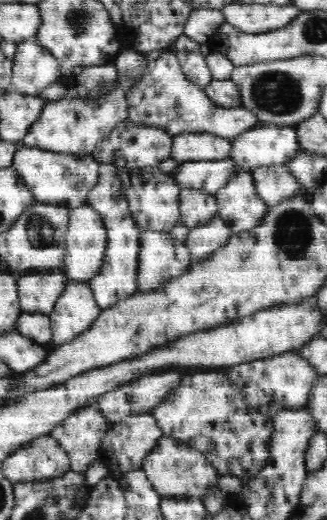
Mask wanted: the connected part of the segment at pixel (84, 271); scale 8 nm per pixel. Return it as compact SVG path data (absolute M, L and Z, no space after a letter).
M81 205L70 209L70 219L66 230L66 252L64 262L59 270L71 280L88 281L100 272L105 262L107 231L102 216L91 206Z

